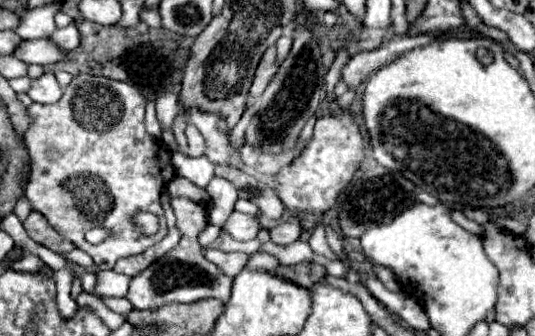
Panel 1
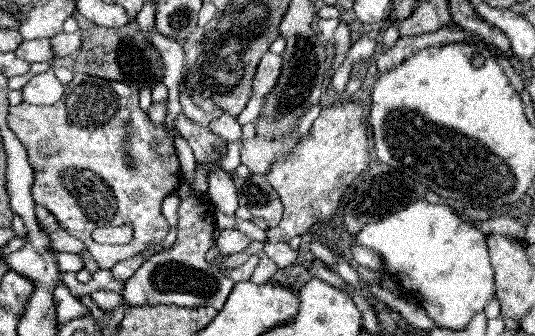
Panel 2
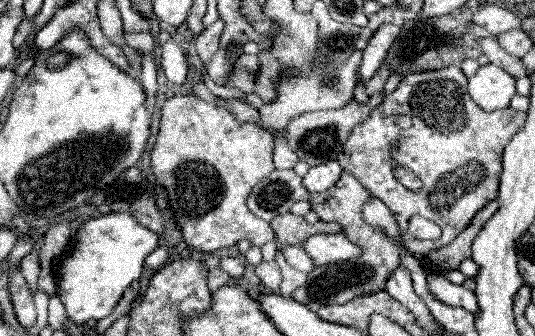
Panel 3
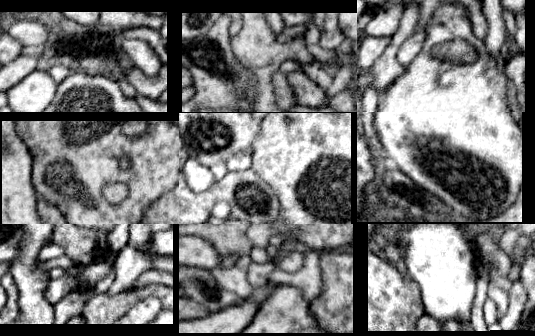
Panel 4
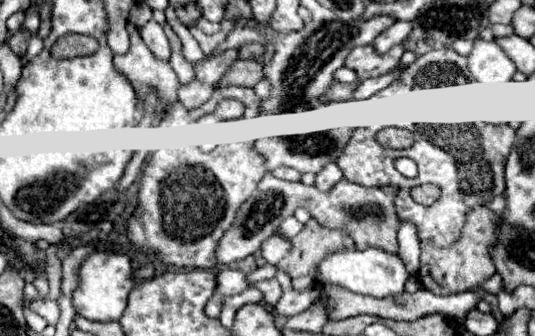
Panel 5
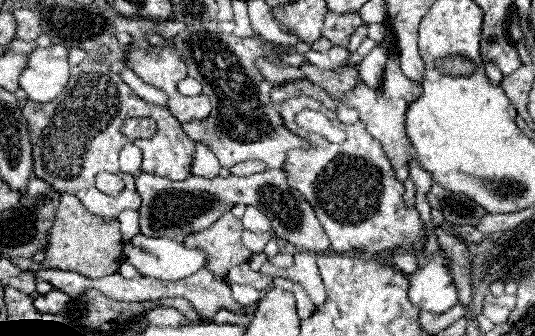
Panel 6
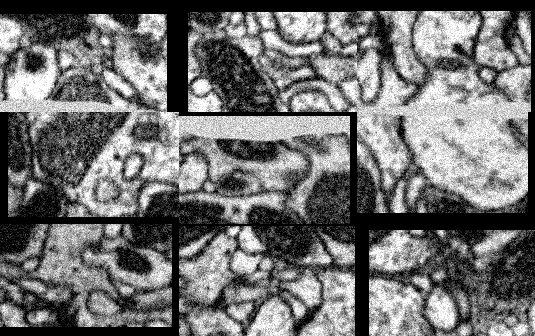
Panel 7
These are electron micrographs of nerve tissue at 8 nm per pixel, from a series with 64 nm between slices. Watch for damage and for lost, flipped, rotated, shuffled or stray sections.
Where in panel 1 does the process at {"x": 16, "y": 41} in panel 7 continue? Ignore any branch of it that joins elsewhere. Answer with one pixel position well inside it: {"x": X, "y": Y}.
{"x": 35, "y": 23}

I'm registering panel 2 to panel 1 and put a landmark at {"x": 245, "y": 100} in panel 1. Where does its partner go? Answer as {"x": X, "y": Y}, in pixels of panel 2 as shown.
{"x": 243, "y": 99}

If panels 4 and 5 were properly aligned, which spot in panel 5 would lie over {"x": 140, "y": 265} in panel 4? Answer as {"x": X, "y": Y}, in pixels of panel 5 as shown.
{"x": 387, "y": 291}

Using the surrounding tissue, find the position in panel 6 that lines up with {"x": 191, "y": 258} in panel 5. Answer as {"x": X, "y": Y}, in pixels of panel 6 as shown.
{"x": 343, "y": 239}

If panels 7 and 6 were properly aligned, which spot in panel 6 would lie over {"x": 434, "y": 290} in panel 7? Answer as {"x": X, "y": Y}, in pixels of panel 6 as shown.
{"x": 425, "y": 272}

